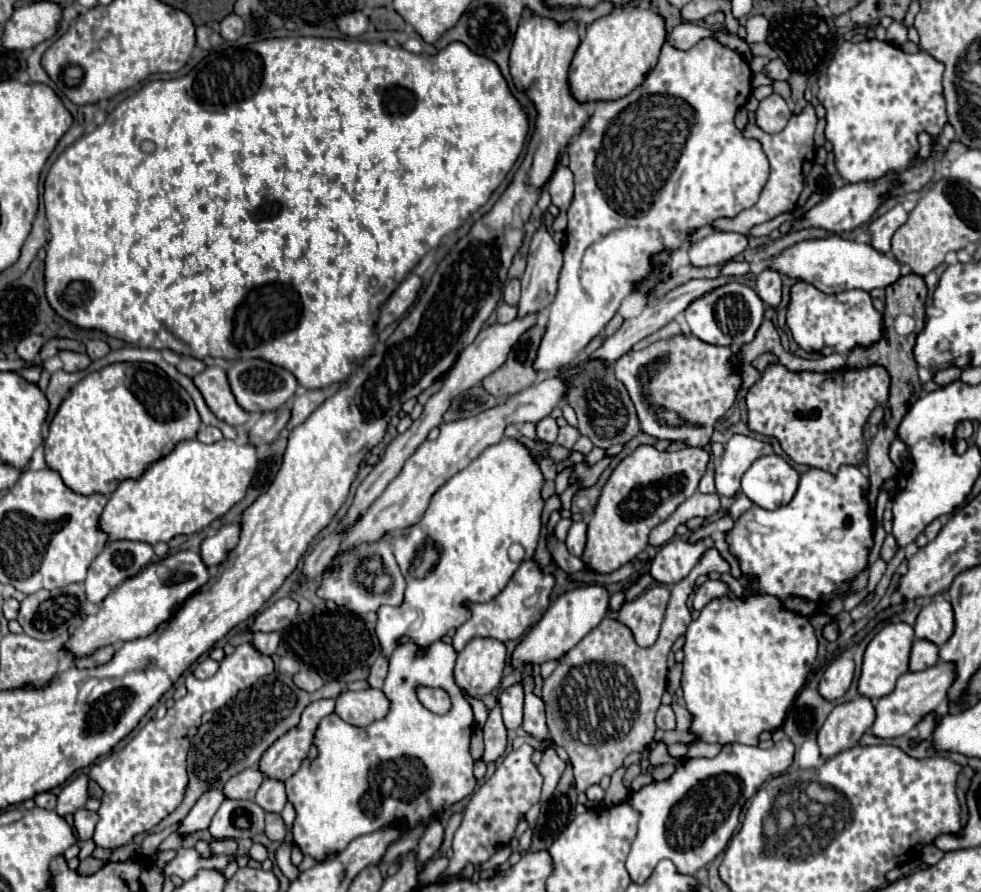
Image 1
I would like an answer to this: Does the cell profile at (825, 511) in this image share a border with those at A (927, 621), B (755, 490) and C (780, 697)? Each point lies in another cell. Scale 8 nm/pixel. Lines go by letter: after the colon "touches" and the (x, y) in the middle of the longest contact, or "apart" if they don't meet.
A: apart
B: touches (783, 504)
C: touches (760, 594)

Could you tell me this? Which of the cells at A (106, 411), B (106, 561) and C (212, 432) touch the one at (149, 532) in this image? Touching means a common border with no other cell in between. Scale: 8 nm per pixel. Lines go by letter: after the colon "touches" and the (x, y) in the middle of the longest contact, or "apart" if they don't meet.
A: touches (151, 462)
B: touches (133, 540)
C: touches (209, 442)

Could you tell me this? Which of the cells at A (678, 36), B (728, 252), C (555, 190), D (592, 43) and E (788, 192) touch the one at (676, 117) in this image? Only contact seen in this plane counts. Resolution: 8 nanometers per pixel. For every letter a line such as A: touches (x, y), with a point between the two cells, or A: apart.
A: touches (690, 47)
B: touches (697, 229)
C: touches (573, 187)
D: touches (638, 85)
E: touches (764, 183)

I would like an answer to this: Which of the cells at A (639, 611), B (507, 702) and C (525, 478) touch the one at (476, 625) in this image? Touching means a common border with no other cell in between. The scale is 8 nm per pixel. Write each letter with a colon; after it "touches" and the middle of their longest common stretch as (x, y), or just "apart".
A: apart
B: apart
C: touches (483, 602)

